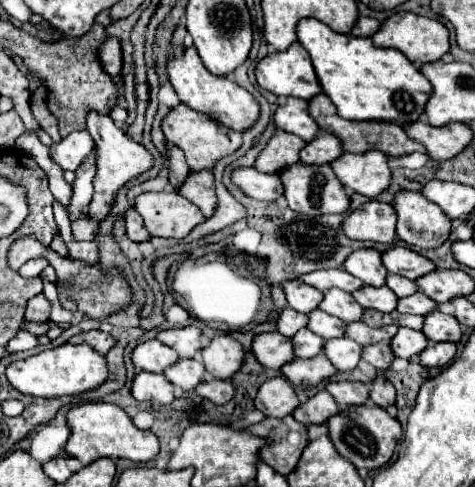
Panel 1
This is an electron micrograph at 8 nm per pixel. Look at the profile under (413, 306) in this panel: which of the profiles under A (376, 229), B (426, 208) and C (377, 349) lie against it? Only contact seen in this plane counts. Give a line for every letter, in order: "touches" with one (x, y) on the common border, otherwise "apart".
A: apart
B: apart
C: apart

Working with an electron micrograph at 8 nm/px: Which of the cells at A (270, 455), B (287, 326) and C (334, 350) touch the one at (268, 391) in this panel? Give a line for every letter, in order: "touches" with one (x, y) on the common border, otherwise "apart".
A: touches (278, 416)
B: apart
C: apart

